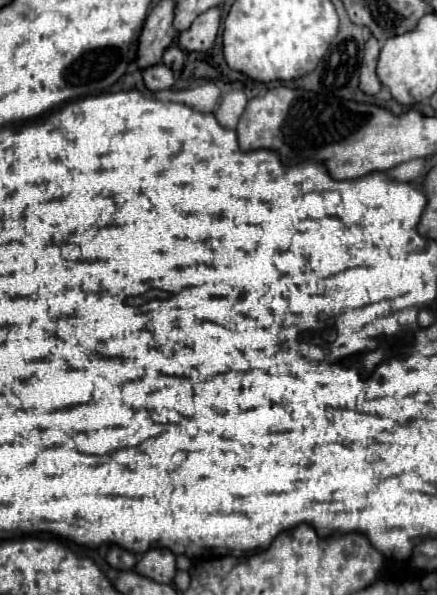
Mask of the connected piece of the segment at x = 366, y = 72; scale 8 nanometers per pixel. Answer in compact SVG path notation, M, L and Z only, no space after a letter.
M370 37L366 43L366 53L364 53L364 61L360 67L360 91L364 91L366 95L378 95L382 85L376 77L376 61L378 61L378 53L380 53L380 43Z

